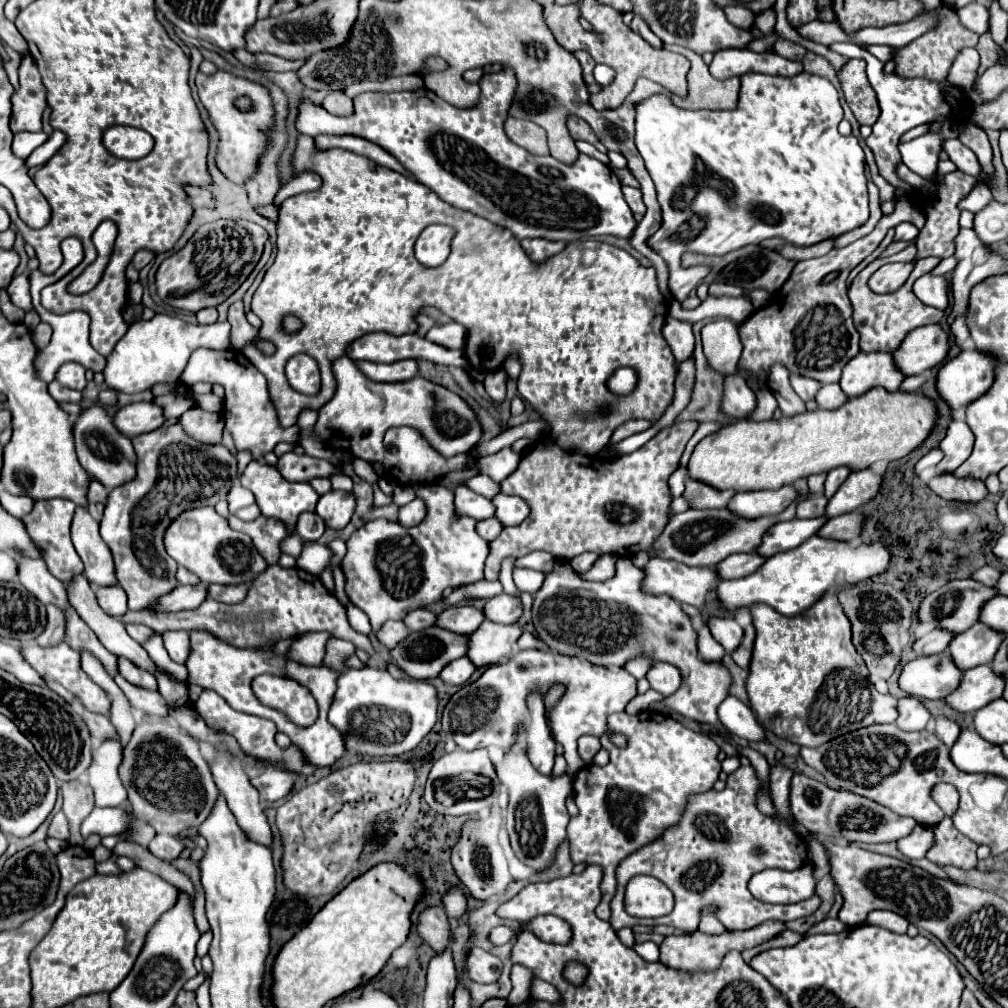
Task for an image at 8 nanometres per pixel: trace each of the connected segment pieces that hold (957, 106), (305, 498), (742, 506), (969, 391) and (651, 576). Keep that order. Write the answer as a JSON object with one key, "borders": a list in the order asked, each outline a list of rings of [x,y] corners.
{"borders":[[[[942,3],[942,5],[938,5],[938,7],[932,9],[932,11],[938,15],[938,25],[936,25],[934,29],[926,31],[922,37],[918,37],[918,39],[914,39],[912,43],[908,43],[906,47],[894,49],[894,55],[892,55],[892,61],[896,63],[894,73],[896,73],[898,77],[906,77],[906,79],[910,79],[910,77],[922,77],[922,79],[928,79],[928,81],[936,81],[936,83],[940,85],[940,89],[942,89],[942,95],[944,95],[946,103],[950,103],[954,117],[958,119],[958,111],[960,111],[960,119],[964,119],[966,113],[962,111],[962,97],[958,97],[958,95],[962,95],[962,91],[956,89],[954,85],[950,85],[950,83],[946,81],[946,77],[948,77],[950,67],[952,67],[954,59],[958,57],[958,53],[960,53],[962,49],[966,49],[966,47],[976,47],[980,35],[976,35],[976,33],[972,33],[970,29],[966,29],[966,27],[958,21],[956,11],[950,9],[948,5]]],[[[250,461],[250,465],[244,471],[244,477],[240,477],[242,487],[250,489],[256,497],[256,503],[262,511],[264,517],[276,517],[276,521],[284,521],[288,529],[296,527],[296,519],[304,511],[314,511],[318,503],[316,491],[310,487],[310,483],[288,483],[284,477],[278,473],[276,467],[262,463],[262,461]]],[[[792,485],[776,489],[776,491],[744,491],[736,493],[726,509],[732,509],[732,513],[748,519],[756,517],[768,517],[782,513],[796,497],[796,489]]],[[[976,349],[962,351],[938,367],[936,391],[952,411],[966,407],[992,385],[994,365],[992,357]]],[[[650,559],[644,565],[644,593],[668,595],[678,603],[702,607],[706,593],[716,583],[716,571],[710,567],[688,567],[678,561]]]]}

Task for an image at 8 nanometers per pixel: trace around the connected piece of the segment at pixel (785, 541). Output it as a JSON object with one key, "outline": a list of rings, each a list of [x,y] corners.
{"outline":[[[824,517],[780,521],[780,523],[772,525],[772,529],[768,529],[768,533],[764,533],[762,543],[756,547],[756,555],[772,557],[772,555],[776,555],[780,551],[794,549],[802,541],[812,537],[824,525],[824,521],[826,521]]]}

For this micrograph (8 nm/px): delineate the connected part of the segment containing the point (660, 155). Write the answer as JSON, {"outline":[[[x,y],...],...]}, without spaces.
{"outline":[[[806,71],[794,77],[744,75],[738,107],[734,110],[681,109],[665,94],[652,95],[636,105],[636,147],[654,181],[662,211],[660,229],[648,237],[648,245],[670,269],[674,299],[684,301],[692,287],[698,287],[710,271],[708,267],[684,269],[680,263],[684,253],[726,255],[770,237],[784,239],[796,247],[808,247],[868,221],[864,151],[854,135],[842,137],[838,133],[842,117],[844,111],[836,87],[828,79]]]}

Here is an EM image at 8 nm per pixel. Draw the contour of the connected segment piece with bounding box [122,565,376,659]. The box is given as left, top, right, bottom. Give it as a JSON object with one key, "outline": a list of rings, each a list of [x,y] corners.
{"outline":[[[270,565],[260,577],[252,581],[244,601],[234,605],[206,599],[198,609],[180,613],[128,611],[122,621],[142,623],[158,633],[176,629],[208,629],[208,633],[216,633],[216,637],[220,637],[222,641],[232,641],[232,645],[260,645],[260,637],[272,637],[272,641],[278,643],[282,639],[290,639],[308,631],[328,631],[332,637],[352,641],[356,649],[364,649],[372,659],[376,659],[376,651],[370,645],[370,639],[350,627],[344,605],[322,585],[320,577],[298,567],[284,569],[280,565]]]}

